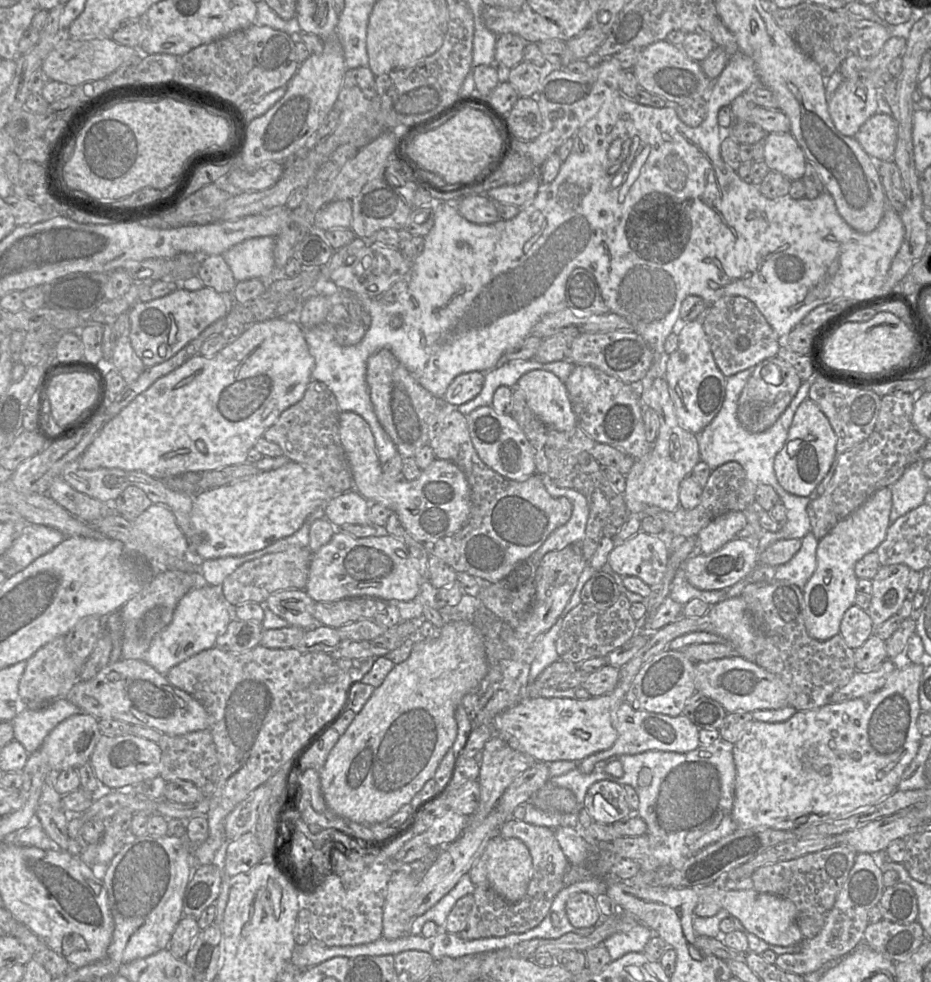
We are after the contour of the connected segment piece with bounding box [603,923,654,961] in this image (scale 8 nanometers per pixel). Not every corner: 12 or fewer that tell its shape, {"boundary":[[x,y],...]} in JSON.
{"boundary":[[638,923],[611,935],[603,945],[614,961],[643,952],[654,932]]}

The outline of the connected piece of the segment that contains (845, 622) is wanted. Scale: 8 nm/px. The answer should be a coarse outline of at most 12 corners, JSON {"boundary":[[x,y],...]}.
{"boundary":[[852,605],[839,634],[855,650],[873,635],[867,611]]}

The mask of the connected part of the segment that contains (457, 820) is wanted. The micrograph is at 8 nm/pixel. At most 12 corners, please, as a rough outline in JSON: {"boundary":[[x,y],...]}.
{"boundary":[[448,811],[425,831],[425,842],[444,848],[466,829],[468,816]]}

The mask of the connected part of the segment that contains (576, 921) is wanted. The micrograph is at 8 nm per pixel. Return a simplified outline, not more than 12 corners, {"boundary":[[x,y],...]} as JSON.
{"boundary":[[572,895],[566,915],[576,928],[602,919],[596,897]]}

